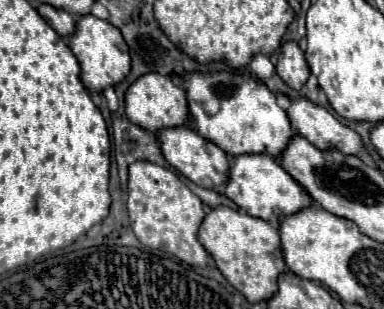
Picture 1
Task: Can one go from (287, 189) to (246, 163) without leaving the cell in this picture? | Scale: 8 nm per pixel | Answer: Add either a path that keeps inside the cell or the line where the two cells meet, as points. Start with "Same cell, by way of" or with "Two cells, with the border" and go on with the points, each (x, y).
Same cell, by way of (265, 180)

